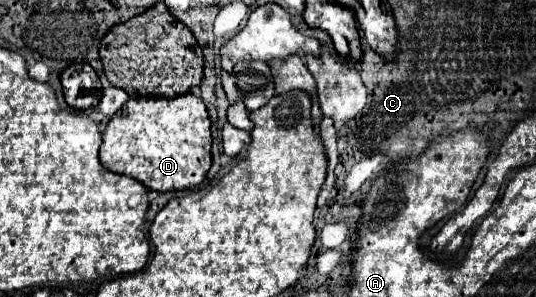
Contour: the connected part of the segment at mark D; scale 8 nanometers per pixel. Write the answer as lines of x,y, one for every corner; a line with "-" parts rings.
191,92
175,98
133,98
123,110
115,112
103,132
103,144
99,150
101,164
115,174
131,176
145,184
153,192
195,188
203,182
211,166
211,120
201,98

